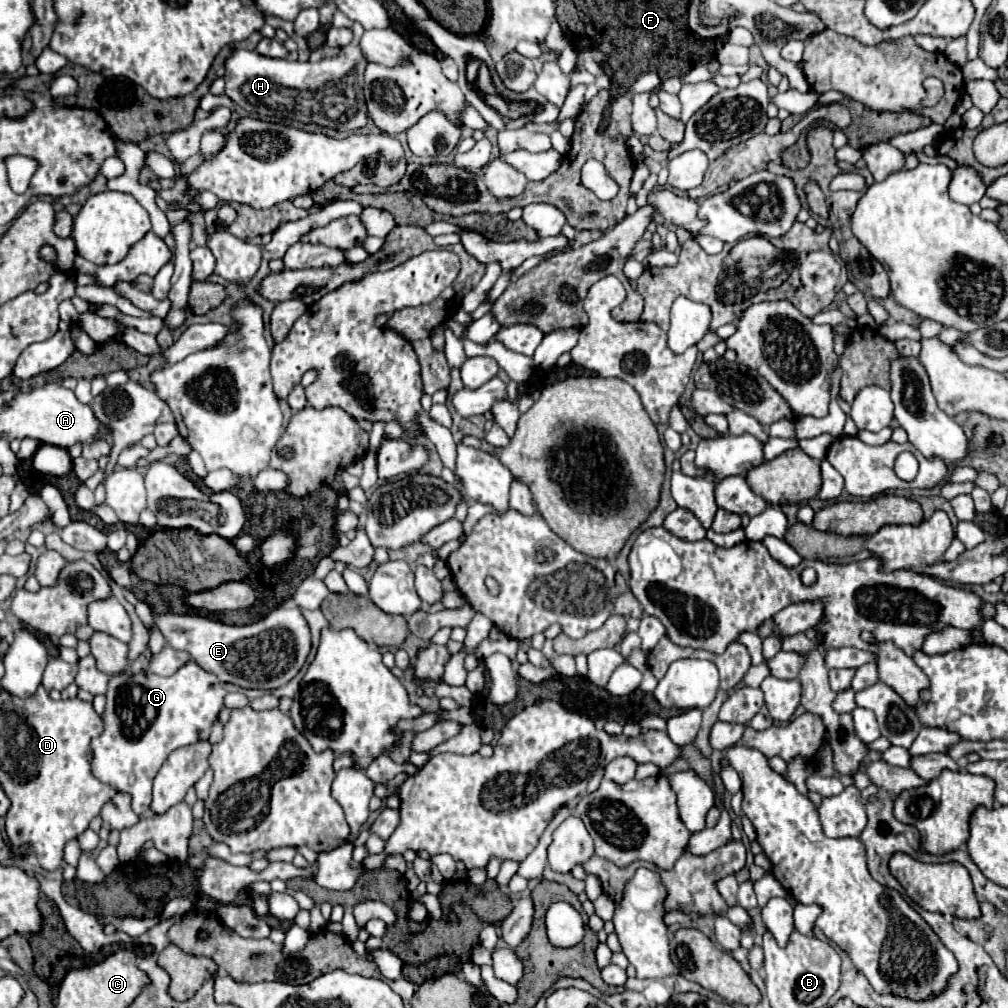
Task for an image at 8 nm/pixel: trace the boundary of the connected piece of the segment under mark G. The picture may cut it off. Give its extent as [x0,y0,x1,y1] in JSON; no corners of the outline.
[92,660,228,814]

